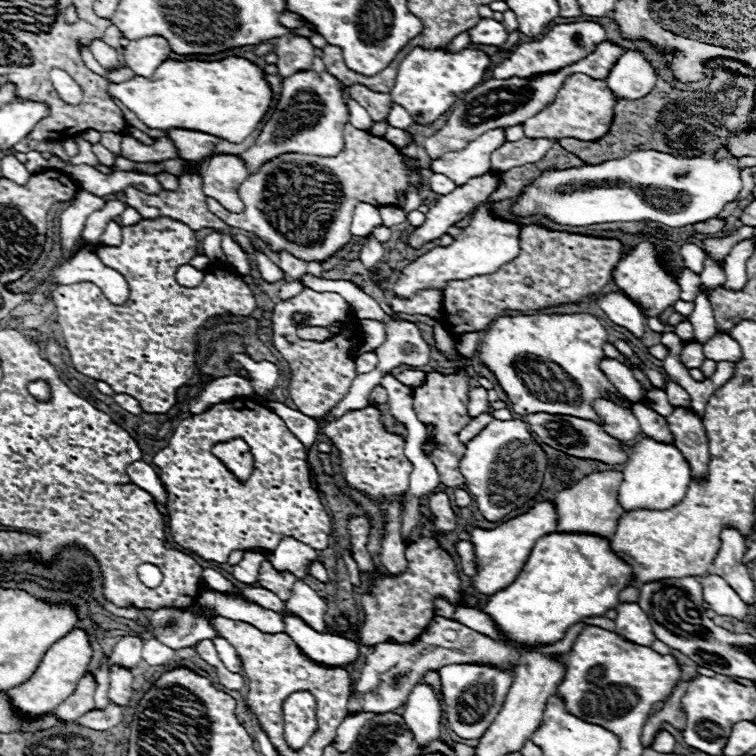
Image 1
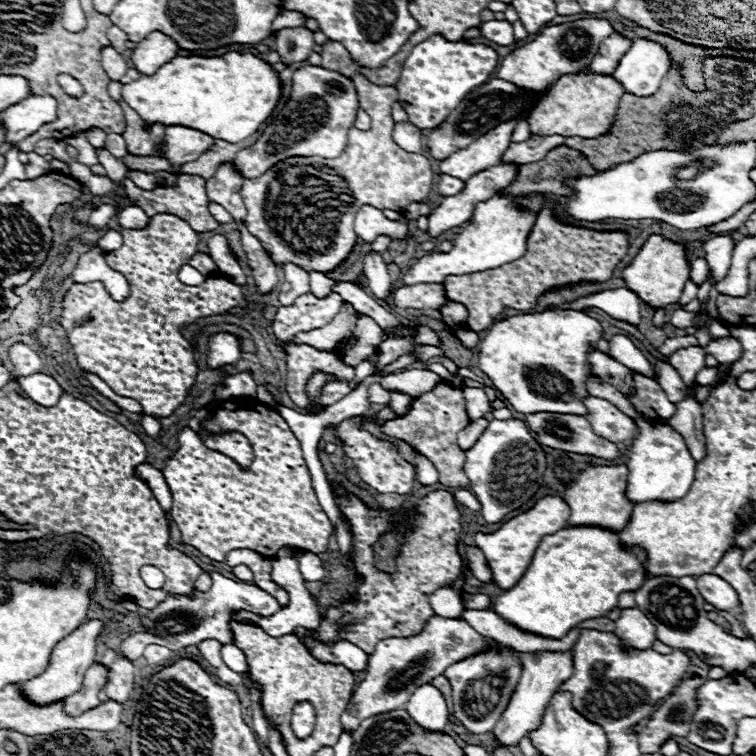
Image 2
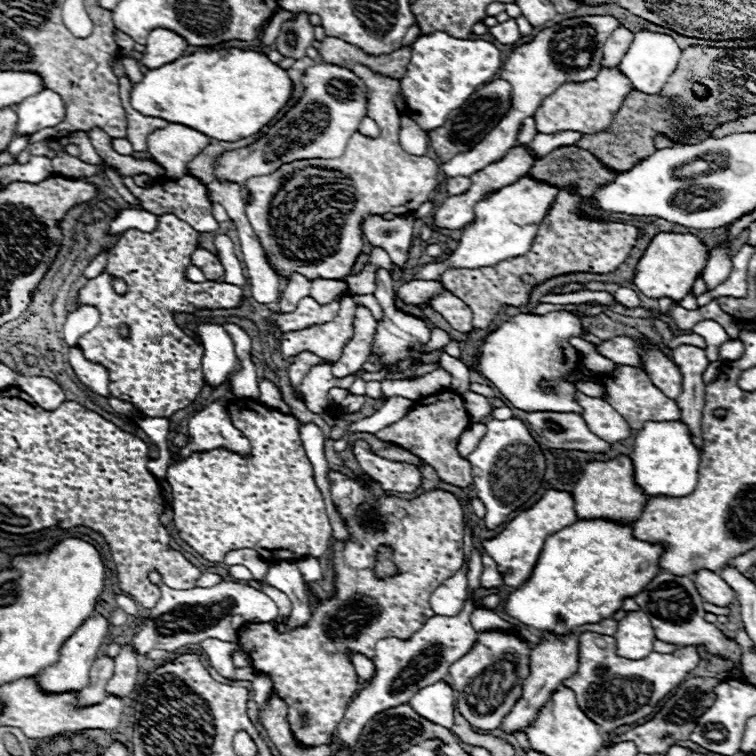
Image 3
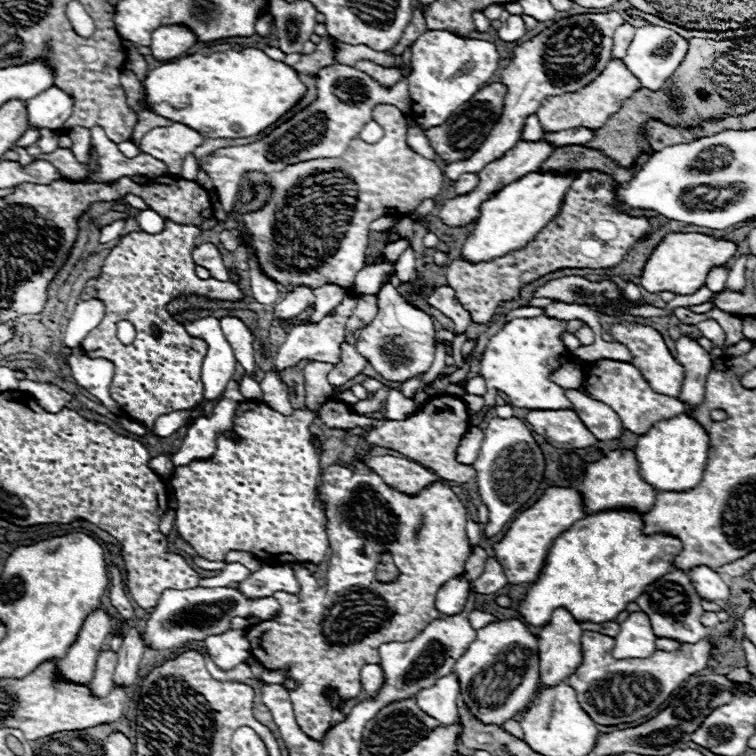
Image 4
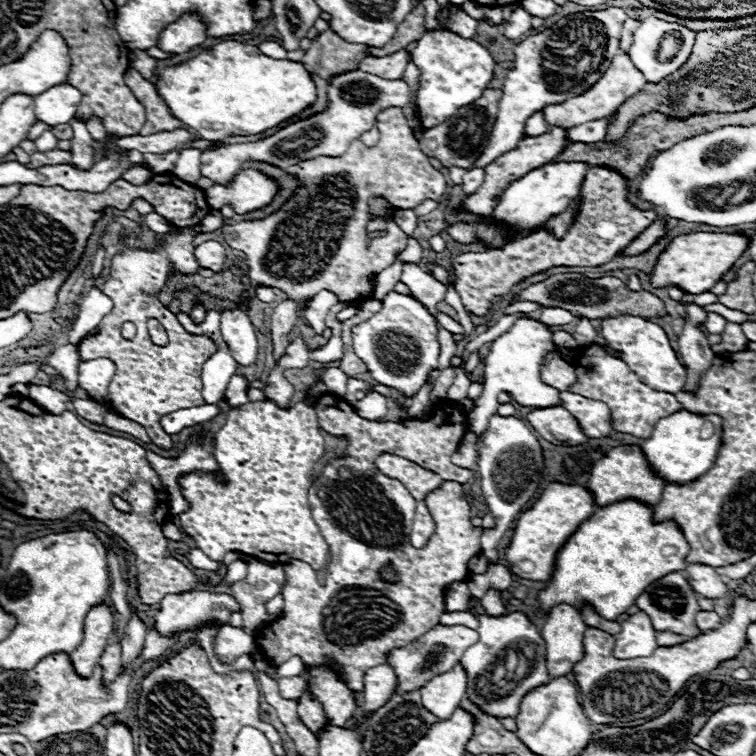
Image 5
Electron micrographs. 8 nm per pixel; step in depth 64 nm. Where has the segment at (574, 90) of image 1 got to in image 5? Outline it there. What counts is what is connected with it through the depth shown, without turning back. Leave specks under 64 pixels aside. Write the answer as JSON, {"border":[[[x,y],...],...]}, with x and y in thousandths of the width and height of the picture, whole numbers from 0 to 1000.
{"border":[[[817,71],[810,85],[804,87],[804,93],[796,98],[794,108],[788,108],[783,116],[778,116],[772,124],[762,127],[762,130],[751,130],[741,138],[730,138],[730,140],[720,140],[717,151],[720,151],[720,159],[725,167],[738,167],[738,169],[759,169],[765,164],[772,164],[772,161],[786,161],[786,159],[794,159],[794,156],[802,156],[804,151],[815,148],[817,140],[833,130],[836,124],[841,124],[844,119],[849,119],[854,111],[849,95],[844,95],[839,90],[839,85],[833,82],[831,71]]]}

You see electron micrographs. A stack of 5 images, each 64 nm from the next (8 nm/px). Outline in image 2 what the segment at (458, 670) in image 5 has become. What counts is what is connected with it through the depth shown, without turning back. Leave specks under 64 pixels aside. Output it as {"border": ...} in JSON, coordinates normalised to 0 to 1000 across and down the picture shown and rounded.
{"border":[[[569,905],[548,913],[537,931],[537,939],[548,950],[548,955],[566,968],[585,968],[595,947],[587,921]]]}

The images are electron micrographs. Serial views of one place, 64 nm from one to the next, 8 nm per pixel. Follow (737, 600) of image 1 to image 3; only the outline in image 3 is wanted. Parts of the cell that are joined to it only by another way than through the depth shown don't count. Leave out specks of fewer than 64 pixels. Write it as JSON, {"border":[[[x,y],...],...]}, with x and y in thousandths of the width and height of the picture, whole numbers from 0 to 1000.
{"border":[[[926,754],[923,759],[915,759],[915,767],[921,770],[921,780],[926,783],[926,788],[944,802],[958,804],[974,791],[974,783],[947,757]]]}

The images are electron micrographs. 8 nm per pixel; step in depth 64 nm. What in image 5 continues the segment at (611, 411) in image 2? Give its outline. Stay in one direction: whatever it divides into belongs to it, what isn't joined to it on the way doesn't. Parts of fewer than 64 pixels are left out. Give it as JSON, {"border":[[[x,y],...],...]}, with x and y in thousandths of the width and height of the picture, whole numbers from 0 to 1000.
{"border":[[[751,516],[741,519],[741,526],[746,532],[746,540],[759,548],[767,566],[772,569],[772,574],[780,574],[780,579],[799,579],[812,571],[807,540],[799,532],[772,526]]]}

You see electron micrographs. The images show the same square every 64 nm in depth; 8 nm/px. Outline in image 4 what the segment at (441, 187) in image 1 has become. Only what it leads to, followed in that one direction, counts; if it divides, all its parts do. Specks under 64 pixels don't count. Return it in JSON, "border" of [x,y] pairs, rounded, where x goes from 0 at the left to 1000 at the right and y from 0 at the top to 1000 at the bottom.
{"border":[[[614,230],[601,241],[601,251],[603,251],[603,257],[619,257],[622,251],[627,251],[630,243],[632,243],[630,230]]]}

